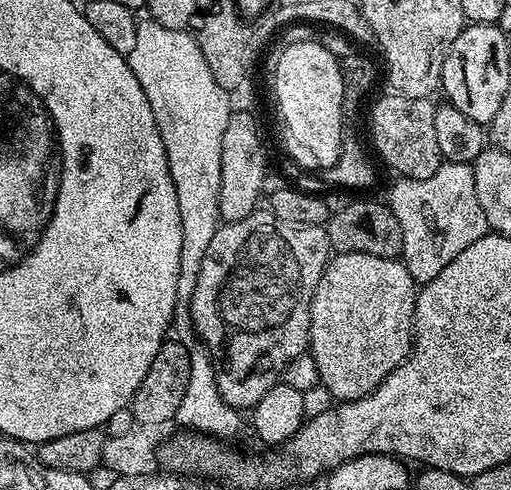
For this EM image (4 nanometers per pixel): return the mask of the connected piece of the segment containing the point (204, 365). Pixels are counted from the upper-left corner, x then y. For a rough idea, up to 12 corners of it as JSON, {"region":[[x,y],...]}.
{"region":[[152,19],[127,60],[167,151],[183,248],[171,329],[191,379],[175,421],[229,439],[191,306],[219,215],[230,94],[192,35]]}

